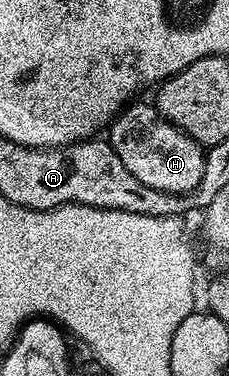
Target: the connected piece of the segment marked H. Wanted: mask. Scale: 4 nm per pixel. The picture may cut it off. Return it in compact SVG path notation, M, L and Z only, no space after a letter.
M132 104L118 114L111 123L110 141L118 152L126 169L142 180L150 188L158 188L158 192L185 194L190 192L202 180L204 171L205 147L195 142L185 130L179 130L164 119L155 105L136 106Z

